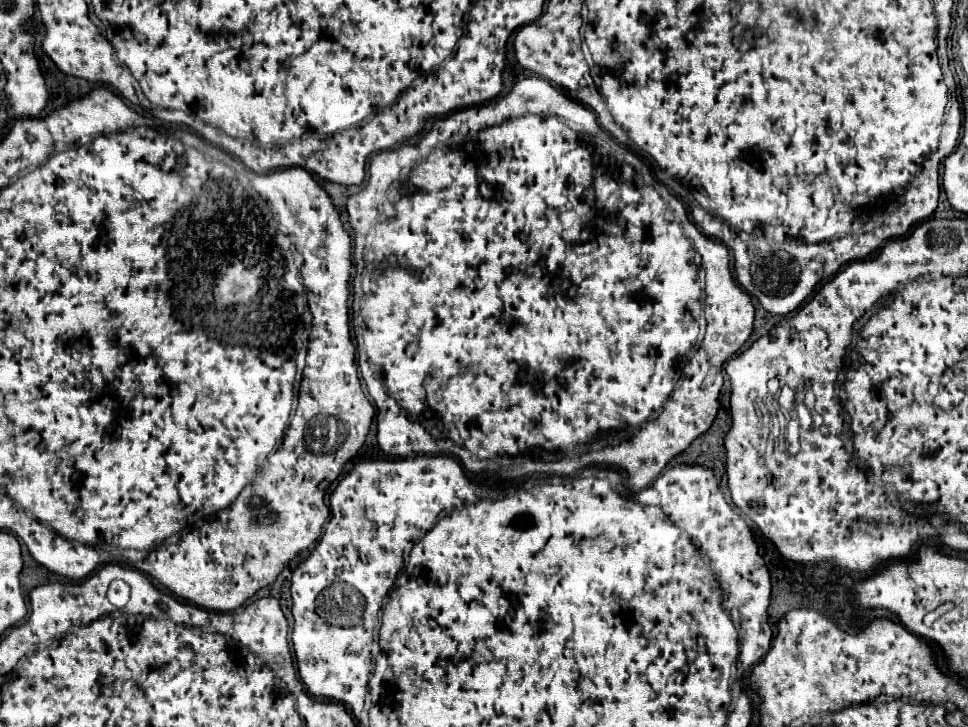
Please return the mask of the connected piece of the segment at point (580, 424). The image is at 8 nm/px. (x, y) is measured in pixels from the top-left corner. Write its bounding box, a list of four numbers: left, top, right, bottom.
[346,77,754,493]

